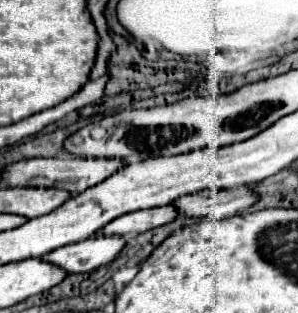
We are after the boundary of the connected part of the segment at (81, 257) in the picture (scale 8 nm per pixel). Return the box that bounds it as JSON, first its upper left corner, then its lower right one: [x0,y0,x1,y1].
[43,233,125,273]

